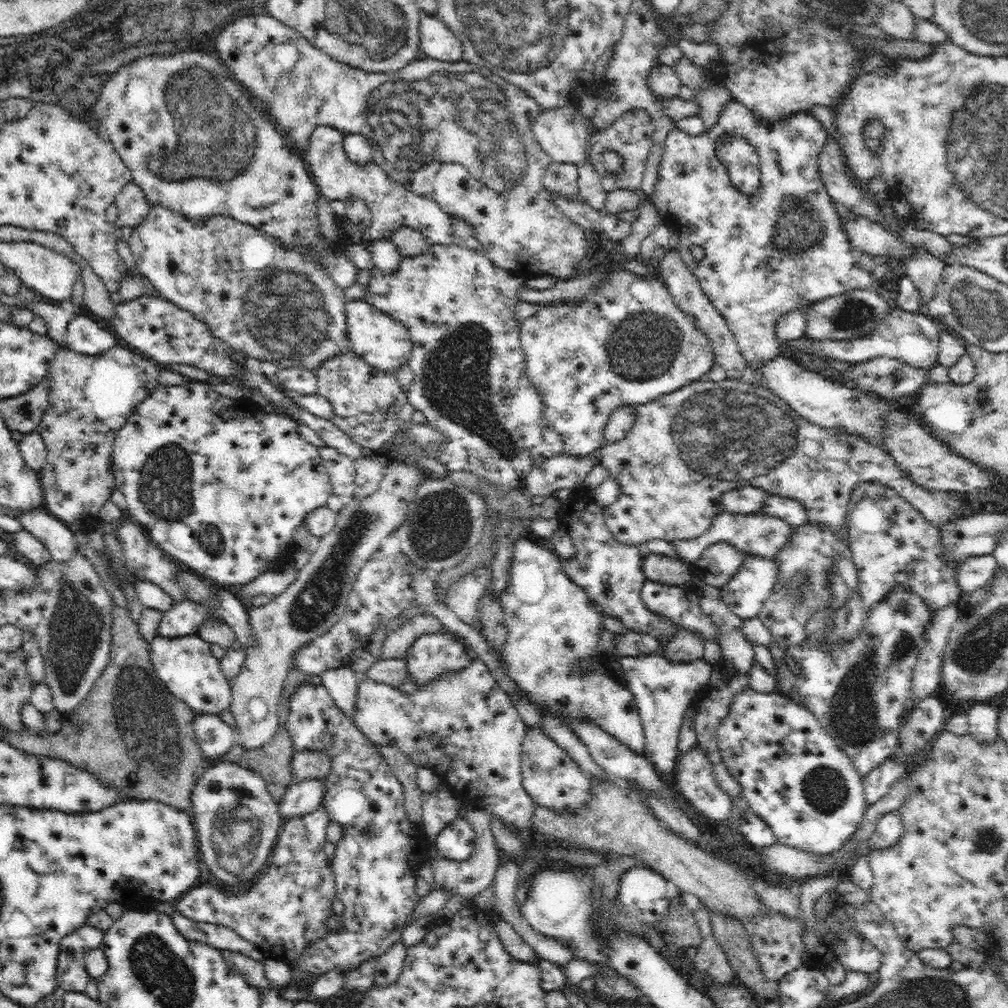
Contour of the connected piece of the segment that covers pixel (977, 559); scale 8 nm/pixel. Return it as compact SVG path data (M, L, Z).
M992 553L969 556L963 560L955 570L955 579L962 594L984 588L999 567Z

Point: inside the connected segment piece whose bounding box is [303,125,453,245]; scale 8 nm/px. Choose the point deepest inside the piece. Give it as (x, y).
(393, 206)

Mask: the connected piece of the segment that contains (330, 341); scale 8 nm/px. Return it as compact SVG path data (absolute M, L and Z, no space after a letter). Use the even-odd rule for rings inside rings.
M152 205L146 218L132 229L129 241L130 251L136 261L137 271L142 274L153 286L155 292L162 298L176 303L176 306L190 311L196 319L200 319L210 327L212 335L222 340L227 348L232 348L235 353L240 353L246 358L256 358L260 361L270 361L279 368L309 368L317 369L326 359L332 359L341 354L352 351L352 345L347 335L345 304L347 300L344 290L336 286L332 277L328 276L324 266L319 266L310 257L300 255L300 251L291 249L286 251L282 244L273 237L269 237L258 228L252 228L249 223L236 222L228 216L214 216L209 220L190 220L186 216L178 215L168 208Z

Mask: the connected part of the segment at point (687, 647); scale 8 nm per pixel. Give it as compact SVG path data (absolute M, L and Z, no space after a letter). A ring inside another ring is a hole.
M679 627L678 632L667 642L663 655L676 664L694 662L702 658L705 641L697 632Z

